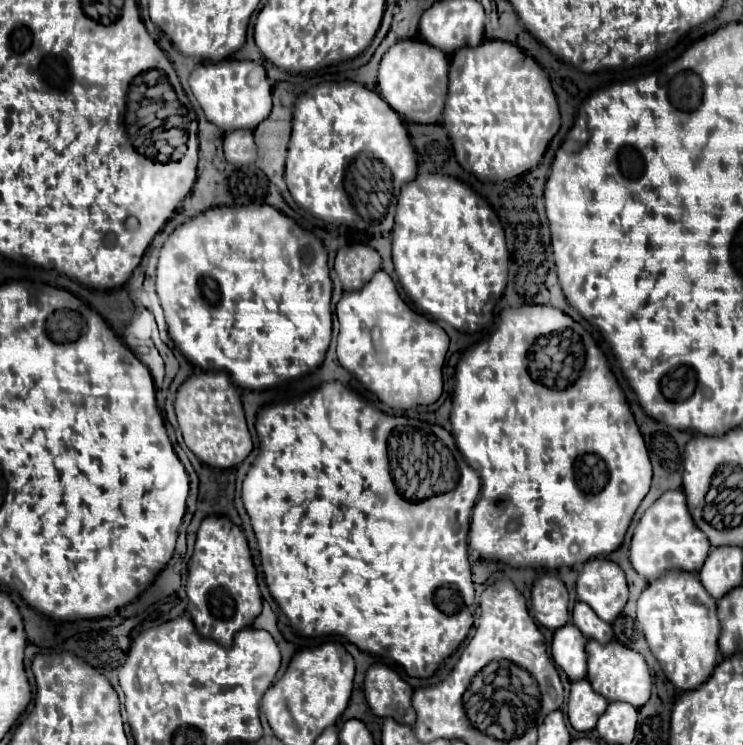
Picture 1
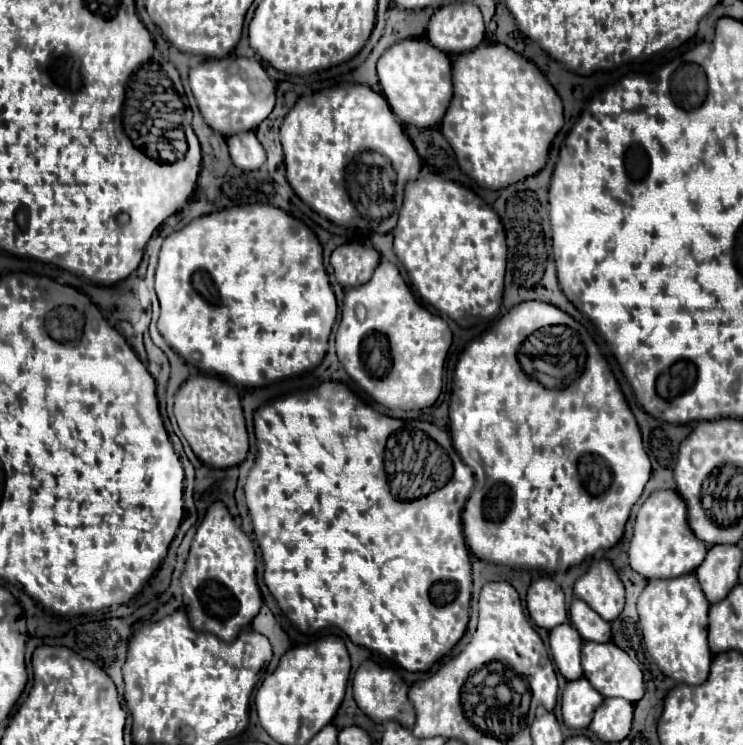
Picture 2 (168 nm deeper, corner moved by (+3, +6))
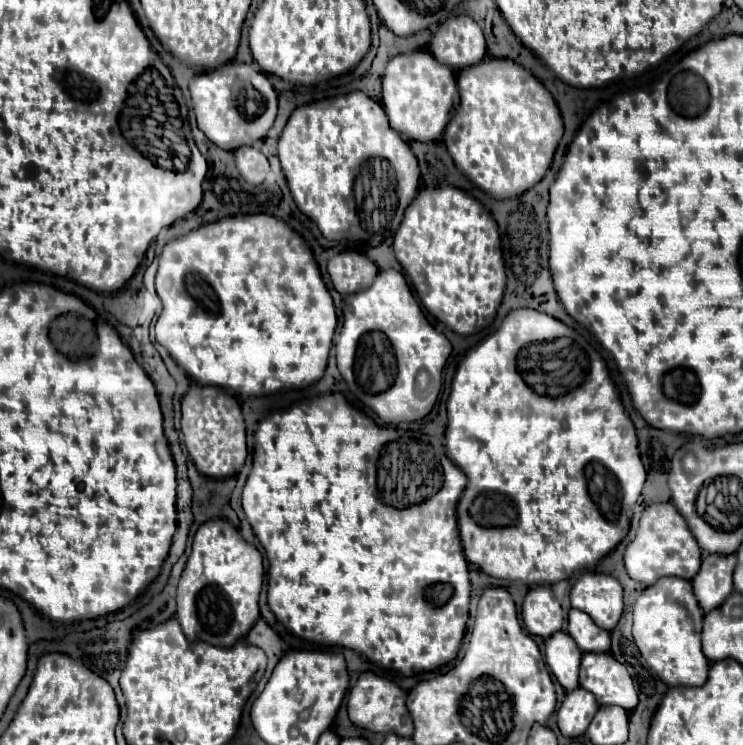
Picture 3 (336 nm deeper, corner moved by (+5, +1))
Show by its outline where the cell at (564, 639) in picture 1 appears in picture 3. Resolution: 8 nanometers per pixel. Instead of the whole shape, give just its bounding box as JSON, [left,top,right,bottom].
[545,630,581,692]

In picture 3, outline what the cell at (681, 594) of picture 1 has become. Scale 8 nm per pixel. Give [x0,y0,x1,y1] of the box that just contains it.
[633,578,709,686]

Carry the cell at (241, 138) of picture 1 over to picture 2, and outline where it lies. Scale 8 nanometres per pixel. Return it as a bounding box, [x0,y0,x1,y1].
[227,131,267,171]

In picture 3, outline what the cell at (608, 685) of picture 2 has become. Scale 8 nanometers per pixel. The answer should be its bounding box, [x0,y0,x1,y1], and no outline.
[579,652,639,712]

